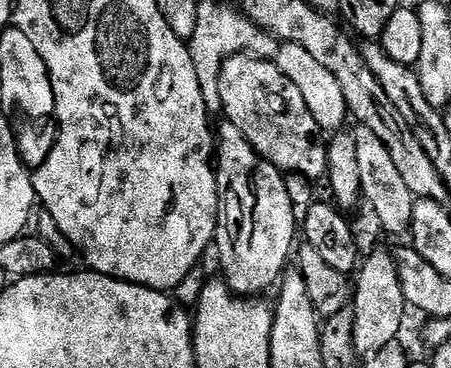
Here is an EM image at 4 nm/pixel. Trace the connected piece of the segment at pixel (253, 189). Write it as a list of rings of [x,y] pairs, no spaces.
[[[228,122],[216,131],[216,174],[218,177],[218,230],[216,251],[222,262],[221,278],[239,297],[258,297],[281,280],[287,270],[286,258],[295,250],[296,212],[288,201],[283,172],[277,171]]]

